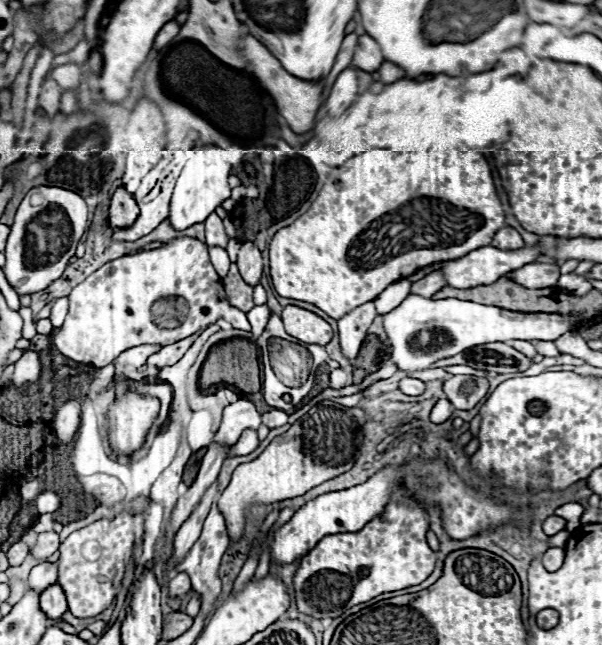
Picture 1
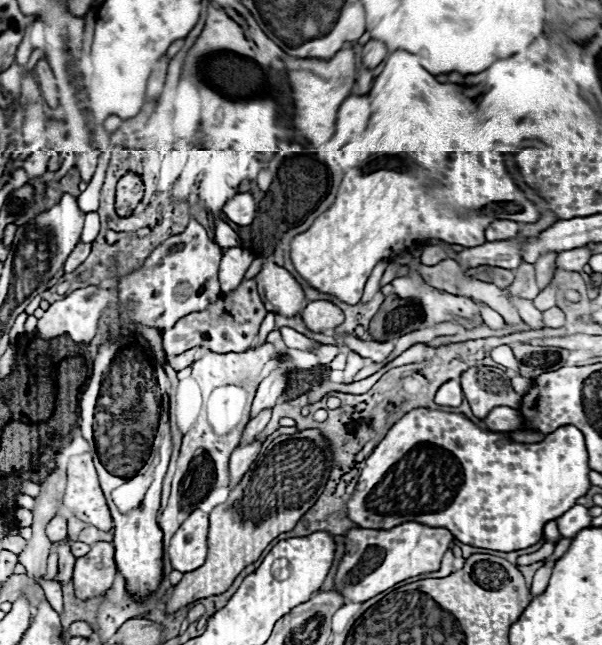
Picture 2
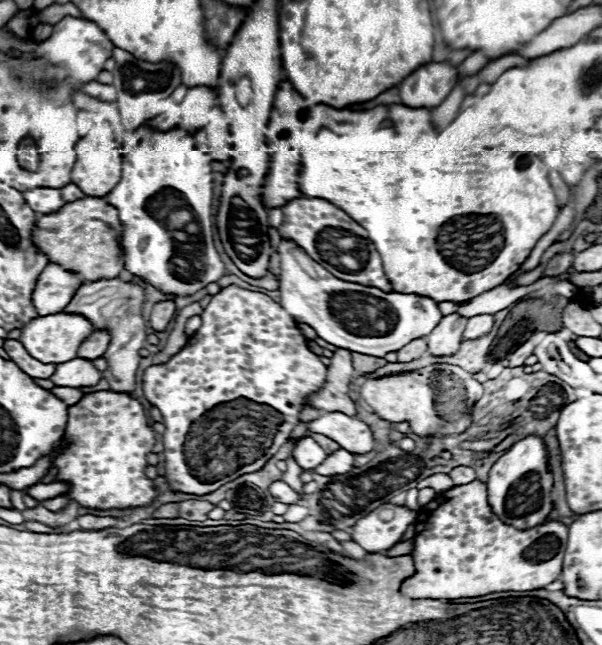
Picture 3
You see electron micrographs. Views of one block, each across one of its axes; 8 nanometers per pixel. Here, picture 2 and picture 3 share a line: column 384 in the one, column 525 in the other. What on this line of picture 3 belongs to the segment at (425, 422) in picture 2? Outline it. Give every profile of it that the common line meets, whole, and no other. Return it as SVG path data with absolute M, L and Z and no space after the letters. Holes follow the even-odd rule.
M526 436L512 444L492 466L488 476L488 502L492 512L506 524L526 530L542 524L554 508L552 488L554 488L554 474L548 468L548 448L544 438Z

